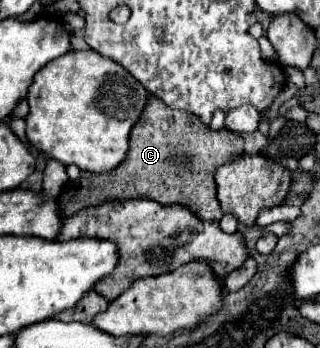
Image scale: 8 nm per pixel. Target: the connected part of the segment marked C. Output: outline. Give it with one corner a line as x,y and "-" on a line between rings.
150,97
144,113
140,115
140,121
134,125
134,129
130,133
130,149
128,149
126,159
110,173
80,173
80,177
64,189
64,197
58,195
58,201
64,203
64,205
60,205
60,211
62,211
62,215
74,215
86,207
98,207
104,201
144,197
144,199
152,199
160,205
188,207
202,221
220,221
222,209
216,199
214,171
220,165
232,163
242,155
244,155
244,141
240,135
234,135
232,131
226,131
226,129
212,131
196,115
190,115
188,111
172,109
166,103
158,101
156,97

